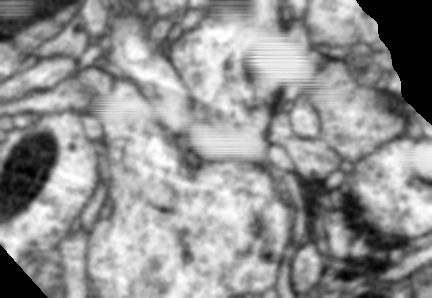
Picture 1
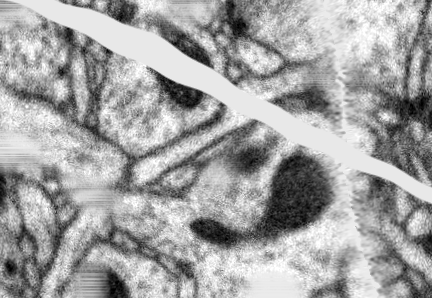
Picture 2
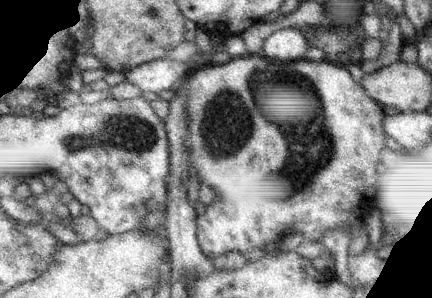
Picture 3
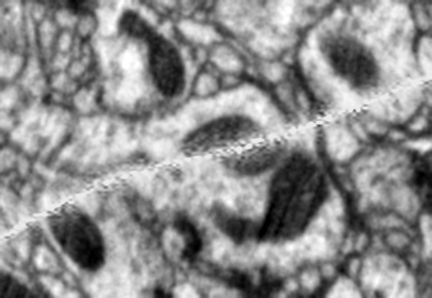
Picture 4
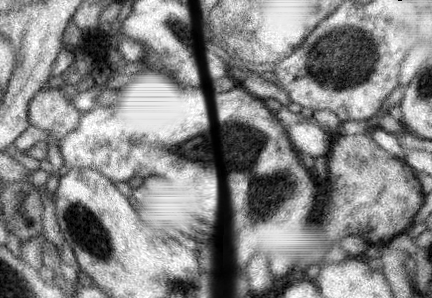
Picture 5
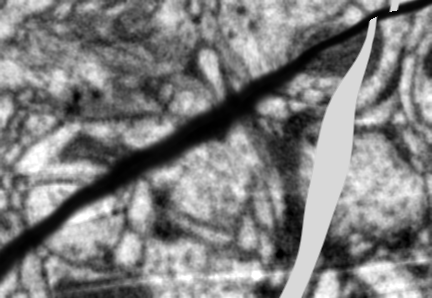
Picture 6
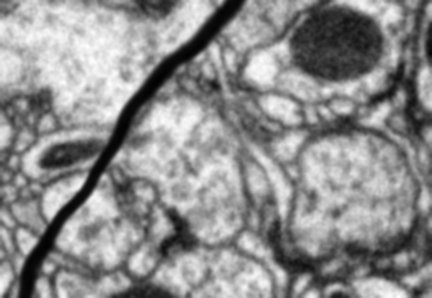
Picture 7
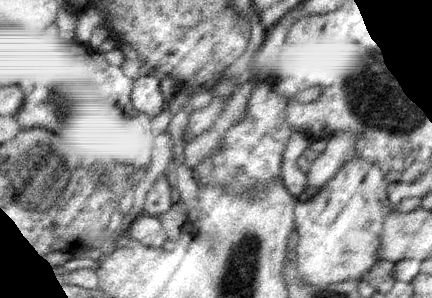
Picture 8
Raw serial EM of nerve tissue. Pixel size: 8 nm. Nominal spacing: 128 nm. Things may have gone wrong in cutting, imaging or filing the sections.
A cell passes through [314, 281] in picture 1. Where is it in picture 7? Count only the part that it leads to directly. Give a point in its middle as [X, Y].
[279, 107]

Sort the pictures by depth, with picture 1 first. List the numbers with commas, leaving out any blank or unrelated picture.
1, 2, 3, 4, 5, 6, 7, 8

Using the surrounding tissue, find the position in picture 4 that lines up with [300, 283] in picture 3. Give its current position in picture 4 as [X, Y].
[153, 293]

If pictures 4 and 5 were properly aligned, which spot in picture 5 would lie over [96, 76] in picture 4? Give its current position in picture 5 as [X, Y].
[126, 73]

